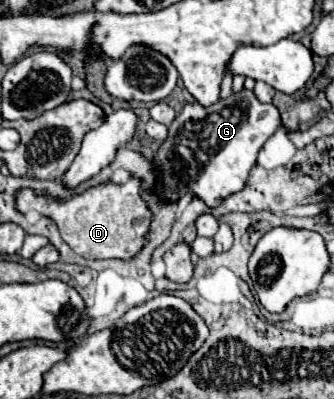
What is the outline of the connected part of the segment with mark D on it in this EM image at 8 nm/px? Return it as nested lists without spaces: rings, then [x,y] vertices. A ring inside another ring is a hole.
[[[129,177],[127,183],[105,181],[95,187],[85,189],[79,195],[69,199],[57,199],[49,193],[37,193],[35,189],[17,191],[17,211],[37,211],[43,217],[49,217],[59,227],[63,241],[85,259],[119,259],[127,261],[135,257],[145,245],[151,229],[153,213],[141,197],[141,179]]]

